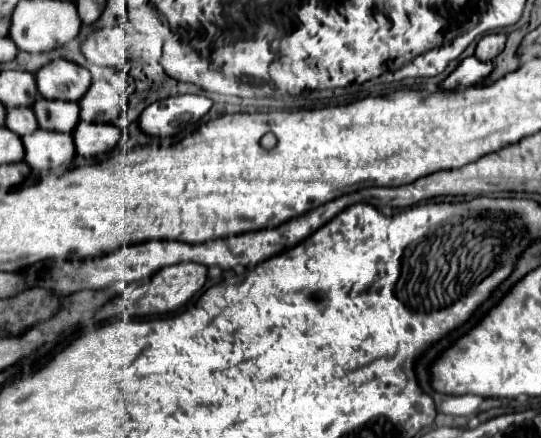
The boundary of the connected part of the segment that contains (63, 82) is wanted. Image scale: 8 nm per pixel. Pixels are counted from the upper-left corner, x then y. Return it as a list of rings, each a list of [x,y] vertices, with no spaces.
[[[58,58],[36,72],[38,92],[48,100],[78,102],[90,88],[90,72],[70,60]]]

